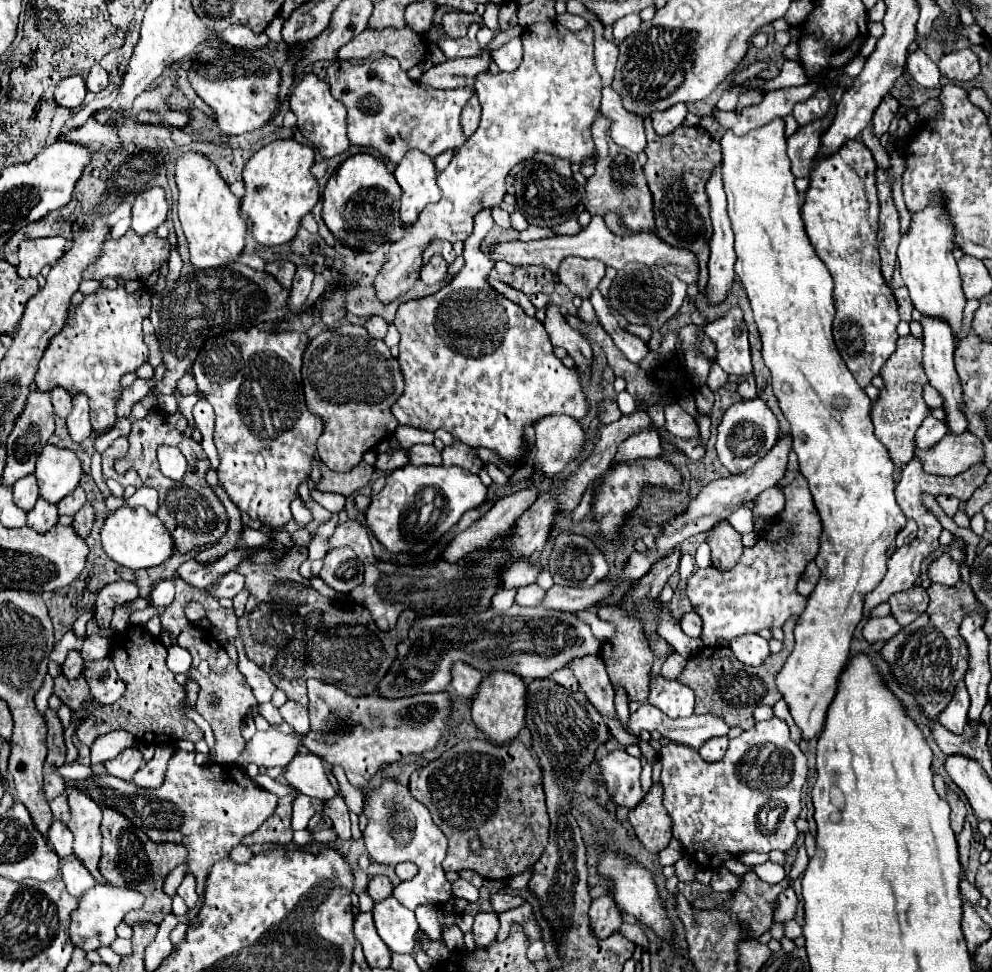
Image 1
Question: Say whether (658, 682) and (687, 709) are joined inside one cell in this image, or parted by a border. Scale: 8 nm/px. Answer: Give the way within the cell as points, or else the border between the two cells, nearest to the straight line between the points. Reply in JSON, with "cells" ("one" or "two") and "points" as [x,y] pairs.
{"cells":"one","points":[[670,690],[675,706]]}

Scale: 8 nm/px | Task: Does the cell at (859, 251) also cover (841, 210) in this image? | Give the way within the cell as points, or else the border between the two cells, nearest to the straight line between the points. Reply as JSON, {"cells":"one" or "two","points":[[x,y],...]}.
{"cells":"one","points":[[844,233]]}

